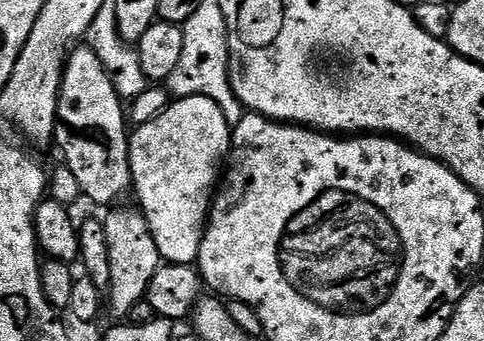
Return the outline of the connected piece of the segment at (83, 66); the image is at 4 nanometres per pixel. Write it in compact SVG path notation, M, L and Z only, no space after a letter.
M82 44L70 51L66 68L62 71L62 88L58 96L58 122L61 129L56 134L56 146L62 149L61 161L72 173L82 189L82 198L91 198L98 206L110 208L115 205L117 198L122 198L132 186L130 176L130 139L128 137L128 114L124 109L123 99L119 98L104 64L100 64L100 56Z

